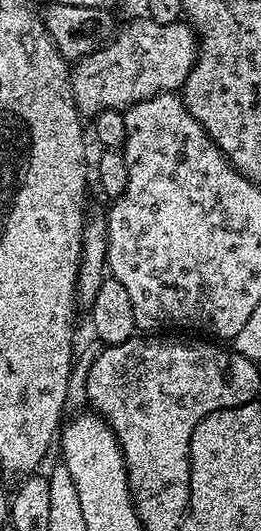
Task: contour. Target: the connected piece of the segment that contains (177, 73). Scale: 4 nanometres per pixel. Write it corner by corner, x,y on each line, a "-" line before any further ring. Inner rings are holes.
140,16
130,26
116,31
115,37
72,67
73,92
82,115
92,116
104,110
122,112
156,94
177,92
184,87
191,68
197,63
199,45
193,27
182,20
155,24

